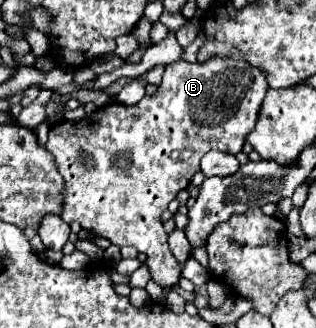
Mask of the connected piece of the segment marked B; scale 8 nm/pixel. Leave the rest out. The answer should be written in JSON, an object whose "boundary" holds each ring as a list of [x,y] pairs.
{"boundary":[[[209,59],[205,63],[185,63],[185,61],[177,61],[177,63],[171,63],[165,67],[165,75],[163,75],[163,81],[161,85],[157,87],[157,91],[153,95],[145,95],[137,105],[123,105],[119,101],[111,101],[103,107],[99,107],[93,115],[87,115],[83,117],[81,121],[59,121],[55,125],[51,125],[49,129],[49,141],[47,141],[47,151],[55,157],[55,163],[57,163],[57,169],[59,173],[63,175],[65,179],[65,209],[61,213],[61,219],[65,223],[71,223],[71,221],[77,221],[81,223],[83,229],[89,229],[93,231],[95,235],[101,235],[105,239],[109,239],[111,243],[123,247],[123,245],[133,245],[137,247],[137,251],[145,253],[147,255],[147,267],[151,271],[151,277],[153,281],[157,281],[161,287],[173,287],[177,281],[179,281],[179,265],[177,265],[177,259],[173,257],[173,253],[169,251],[169,245],[167,245],[167,231],[163,229],[163,223],[161,223],[161,213],[167,209],[167,205],[175,199],[175,195],[181,191],[181,189],[187,189],[191,177],[199,171],[199,161],[201,157],[211,151],[211,149],[221,149],[225,153],[231,153],[231,155],[237,155],[245,143],[245,137],[249,135],[249,131],[253,131],[255,123],[257,123],[257,111],[261,109],[261,103],[265,99],[265,91],[269,89],[269,85],[265,83],[265,75],[261,75],[261,71],[257,71],[255,67],[249,67],[249,63],[245,61],[239,61],[239,59]]]}

